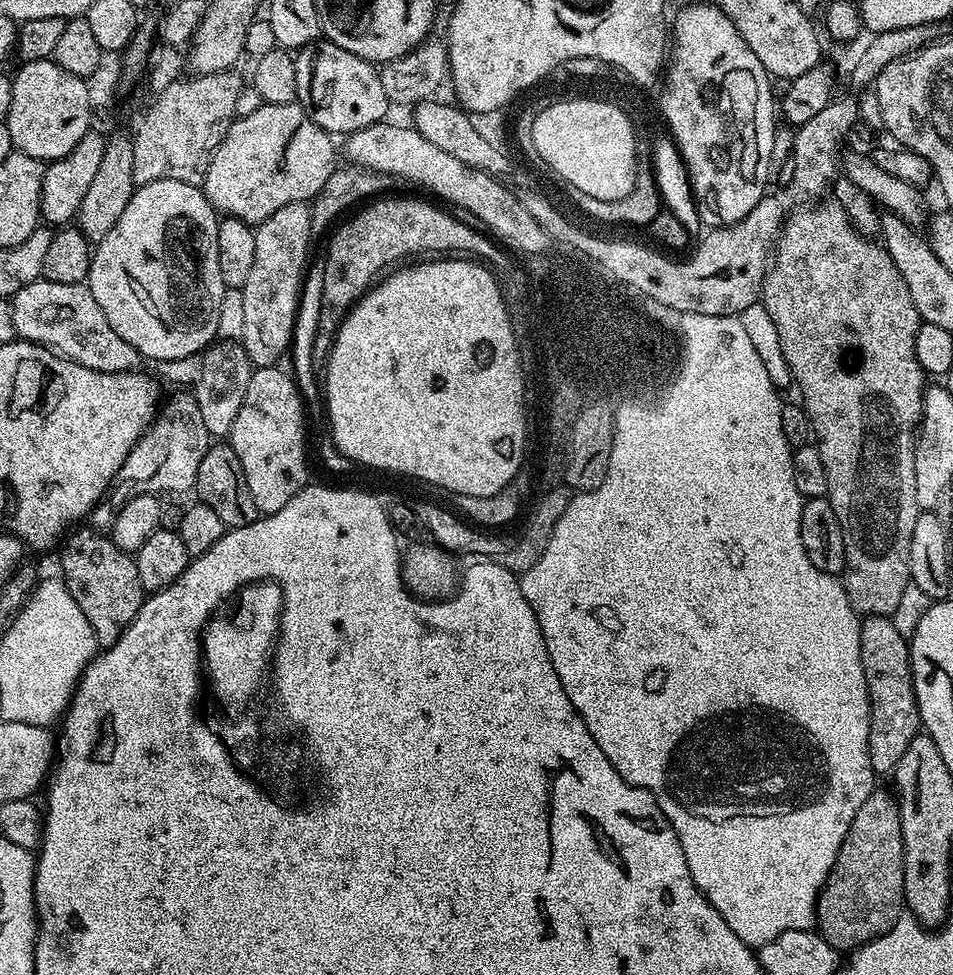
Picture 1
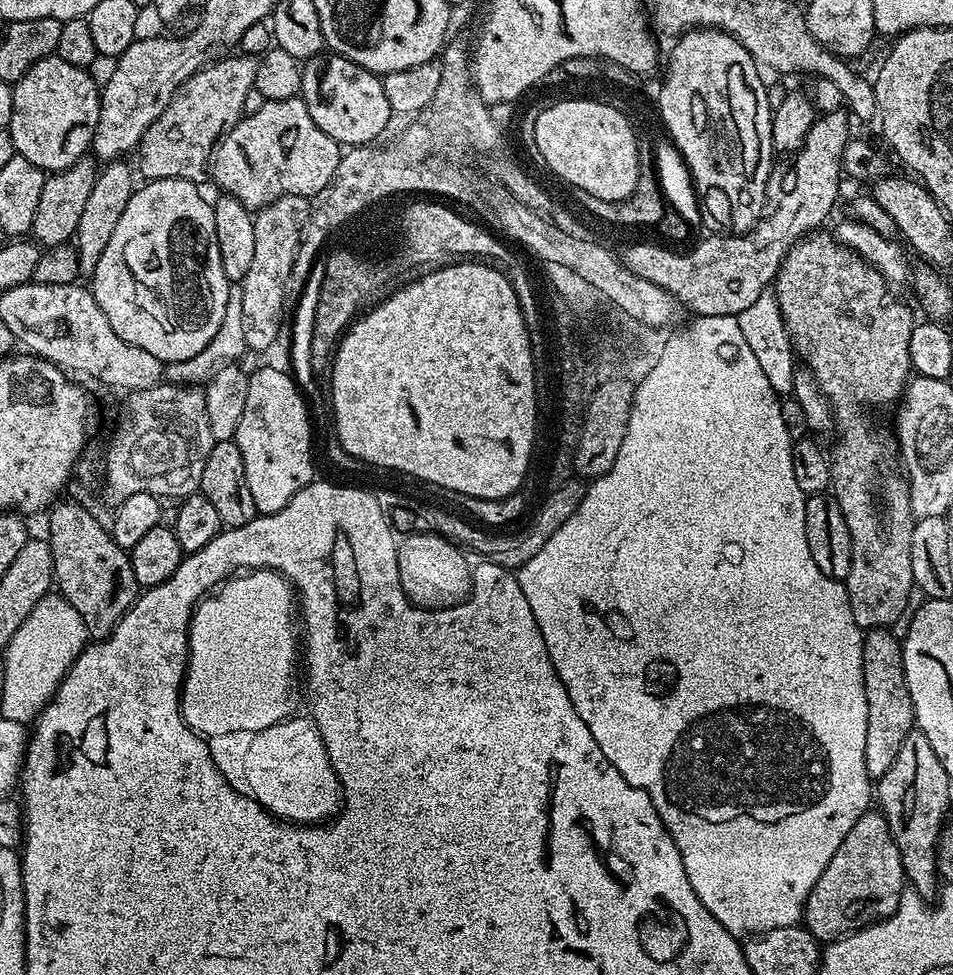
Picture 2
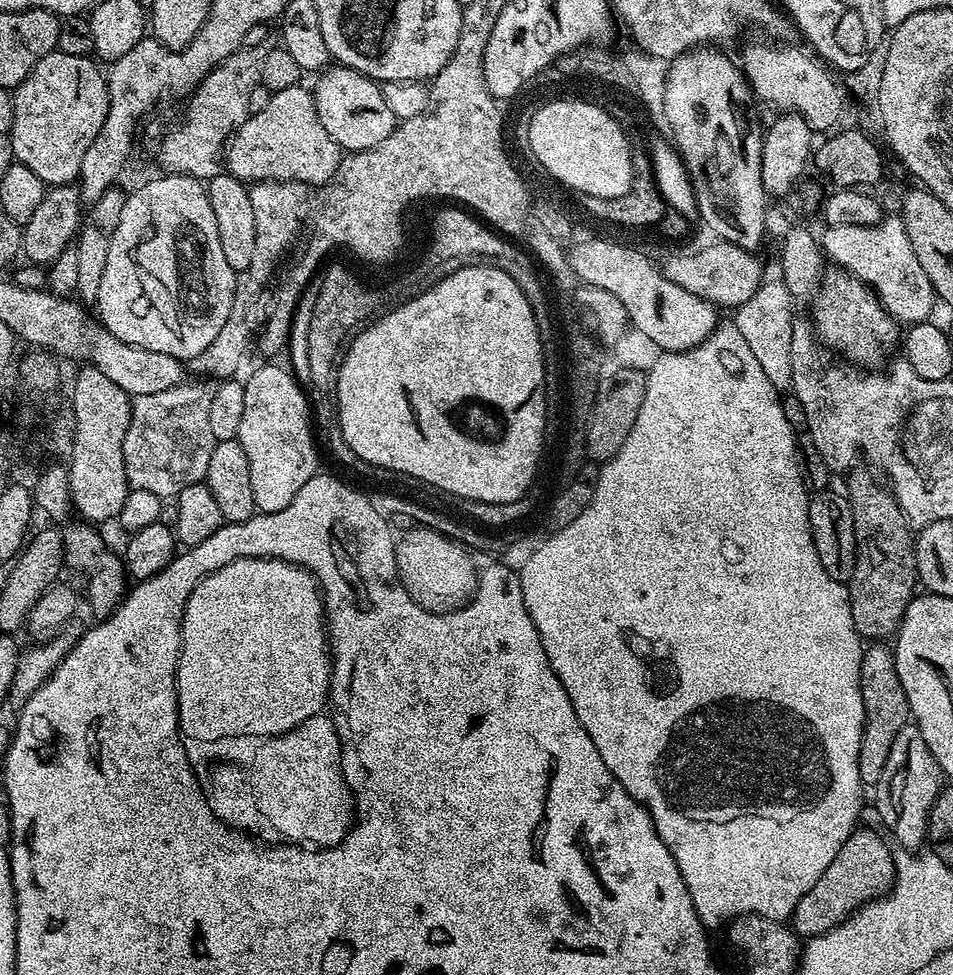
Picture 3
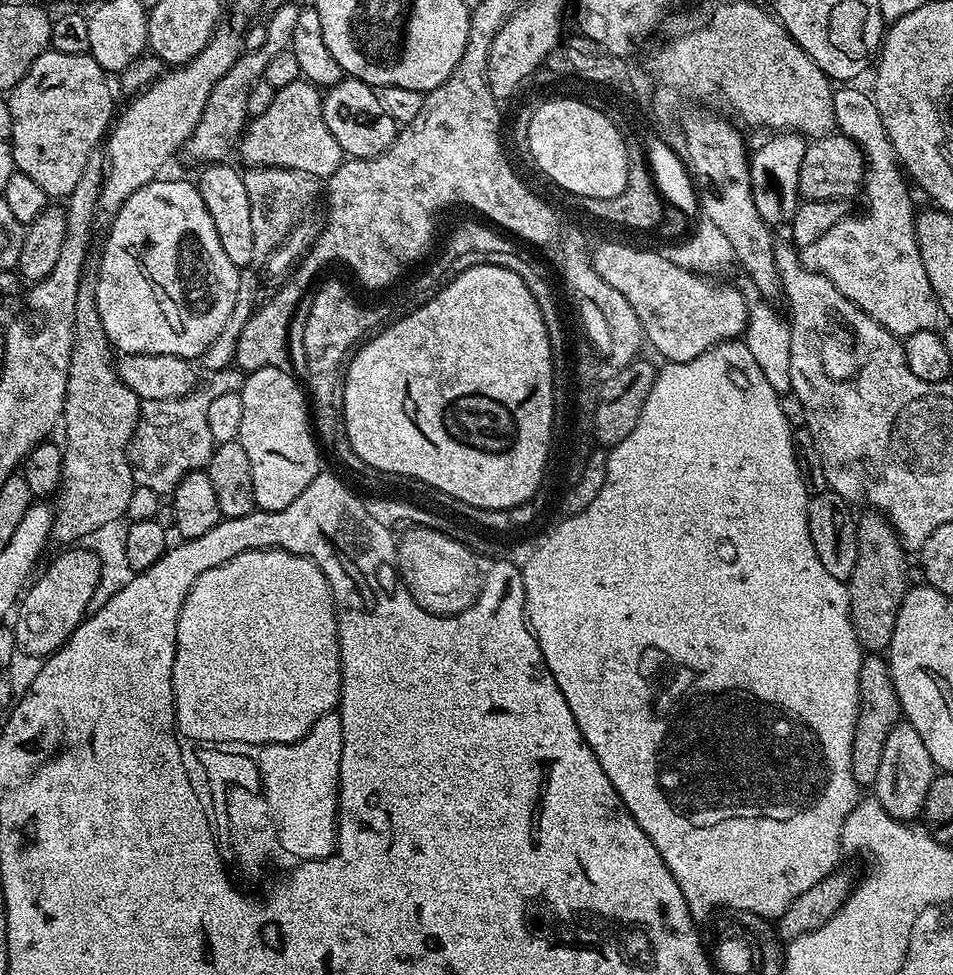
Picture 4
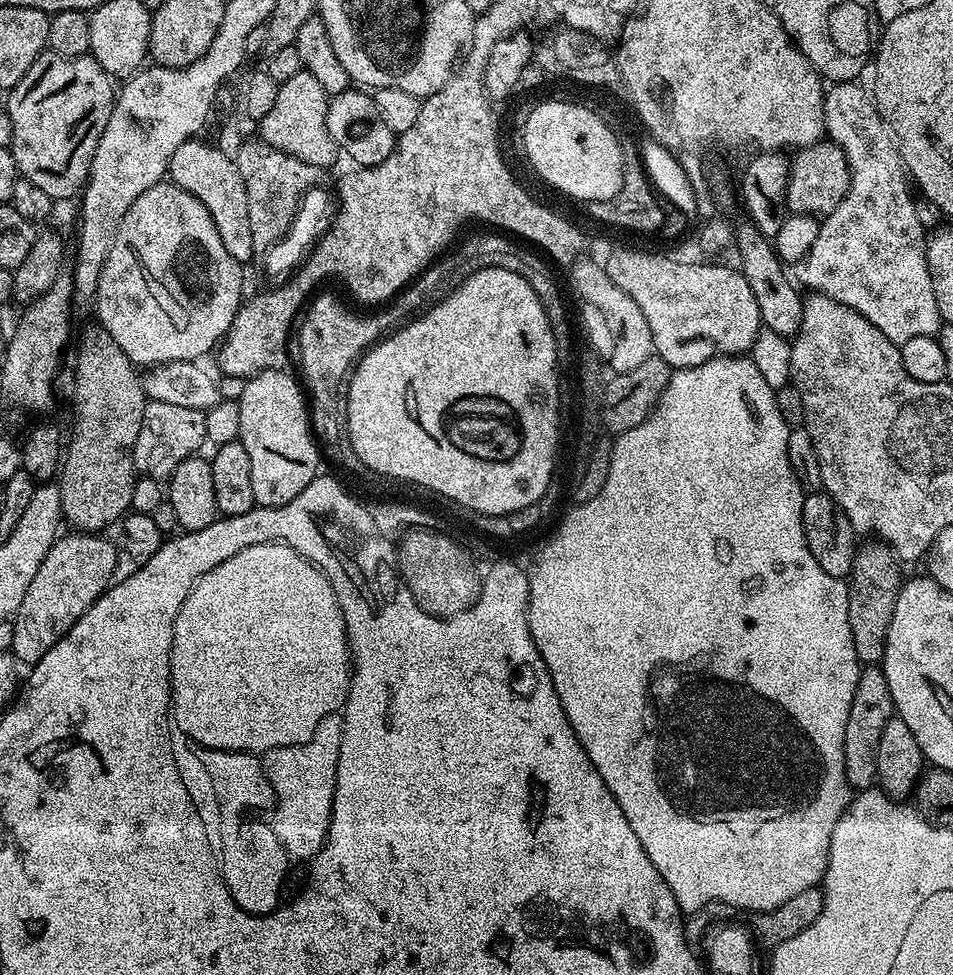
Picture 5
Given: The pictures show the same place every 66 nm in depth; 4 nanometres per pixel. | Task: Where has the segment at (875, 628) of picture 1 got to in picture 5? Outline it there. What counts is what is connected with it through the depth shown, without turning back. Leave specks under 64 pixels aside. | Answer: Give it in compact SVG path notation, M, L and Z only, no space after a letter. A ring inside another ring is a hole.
M861 667L858 686L854 690L854 702L850 702L850 718L846 720L844 739L844 769L849 788L868 790L877 783L878 738L882 738L882 730L886 730L886 722L890 722L893 718L894 705L890 694L890 682L886 682L883 667Z

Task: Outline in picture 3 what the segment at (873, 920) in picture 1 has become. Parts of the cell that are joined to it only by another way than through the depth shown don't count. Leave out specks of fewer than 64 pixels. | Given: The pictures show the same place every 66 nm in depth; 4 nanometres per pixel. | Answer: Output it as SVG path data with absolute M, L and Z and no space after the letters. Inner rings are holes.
M863 828L852 832L850 838L846 838L842 850L834 854L834 862L826 866L826 874L822 874L822 878L818 878L818 882L814 882L814 886L810 886L806 894L802 894L798 906L794 906L790 917L790 927L798 937L824 936L848 919L856 909L864 907L872 900L879 900L880 897L887 896L892 891L892 883L896 880L896 860L893 849L888 849L887 842L878 833Z

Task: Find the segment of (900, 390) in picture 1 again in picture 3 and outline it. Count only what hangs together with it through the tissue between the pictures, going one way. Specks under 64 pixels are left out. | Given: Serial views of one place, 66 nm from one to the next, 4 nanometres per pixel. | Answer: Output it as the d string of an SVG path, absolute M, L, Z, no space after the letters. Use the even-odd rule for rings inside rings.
M835 266L829 267L829 269L829 272L827 269L821 275L820 291L810 301L810 307L812 307L810 323L816 339L833 353L841 352L841 354L836 354L847 358L853 365L879 365L876 363L895 344L897 347L898 341L901 339L902 332L898 327L897 320L883 308L875 292L868 285L862 283L857 276L852 276L844 269ZM856 472L849 478L848 489L846 489L848 501L852 503L854 538L856 539L854 574L846 587L848 597L852 600L850 610L854 618L854 626L860 637L868 642L884 642L887 641L887 636L888 639L895 637L902 618L906 614L906 606L918 592L913 529L910 527L908 519L902 514L896 497L879 479L877 480L868 472Z

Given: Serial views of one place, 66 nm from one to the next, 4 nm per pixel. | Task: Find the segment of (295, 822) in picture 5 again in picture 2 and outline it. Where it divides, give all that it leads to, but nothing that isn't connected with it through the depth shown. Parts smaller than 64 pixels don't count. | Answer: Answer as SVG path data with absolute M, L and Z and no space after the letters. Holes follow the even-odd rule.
M289 717L256 735L248 735L248 730L244 735L229 732L216 739L212 748L221 767L225 767L234 778L248 781L256 796L281 815L297 820L326 818L343 803L340 778L328 758L325 742L307 721L295 721ZM276 786L278 798L270 793L270 787Z

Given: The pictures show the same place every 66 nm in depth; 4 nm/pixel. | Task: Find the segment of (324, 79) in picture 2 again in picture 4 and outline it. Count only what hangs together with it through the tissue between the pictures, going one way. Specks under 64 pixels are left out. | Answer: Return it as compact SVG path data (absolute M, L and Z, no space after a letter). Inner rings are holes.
M345 78L323 93L324 121L334 134L338 146L345 157L357 160L369 160L382 154L394 142L398 126L382 110L382 102L378 102L378 91L371 84L361 80Z

